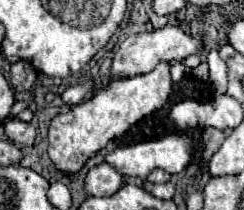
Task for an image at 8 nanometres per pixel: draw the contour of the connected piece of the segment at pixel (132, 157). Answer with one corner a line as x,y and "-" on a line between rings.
170,132
170,134
166,134
164,138
158,138
158,140
140,142
140,144
126,146
126,148
118,148
112,154
106,156
106,162
112,164
118,172
122,172
128,178
146,178
156,168
162,168
162,170
166,170
170,174
178,174
190,164
192,150
194,150
194,140
188,134

